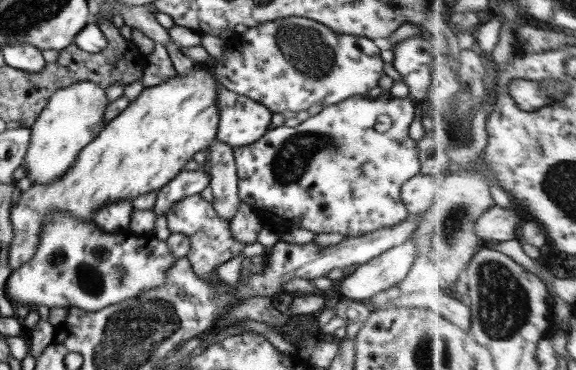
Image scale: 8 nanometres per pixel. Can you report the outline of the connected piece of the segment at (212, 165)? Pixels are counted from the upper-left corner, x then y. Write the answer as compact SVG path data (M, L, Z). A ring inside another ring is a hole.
M214 140L208 151L210 160L205 165L213 195L211 205L218 217L229 222L236 215L241 203L233 147L229 143Z

